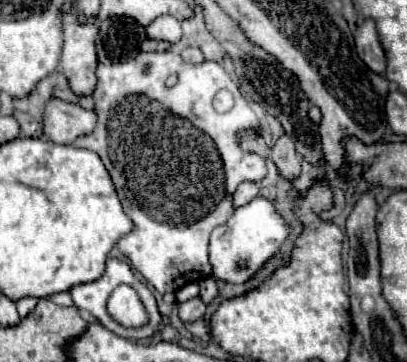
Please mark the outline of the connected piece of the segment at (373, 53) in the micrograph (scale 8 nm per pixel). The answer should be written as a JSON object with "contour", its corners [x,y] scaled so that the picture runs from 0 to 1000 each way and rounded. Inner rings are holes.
{"contour":[[[894,52],[880,80],[875,80],[875,141],[880,157],[919,196],[919,202],[943,202],[948,191],[948,152],[934,130],[929,91],[924,91],[924,64],[914,52]]]}

